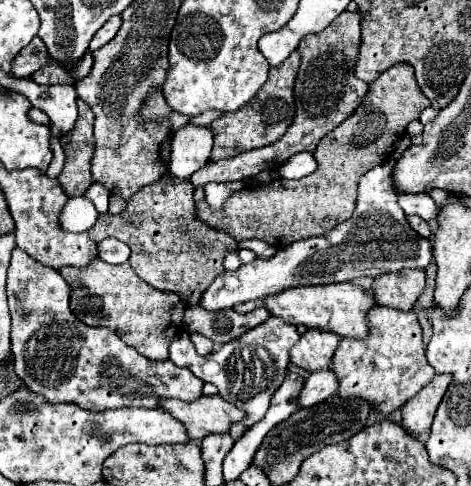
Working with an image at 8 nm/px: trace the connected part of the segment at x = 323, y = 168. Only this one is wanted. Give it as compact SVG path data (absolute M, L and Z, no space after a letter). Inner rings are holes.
M409 64L391 66L369 84L361 108L317 144L313 152L317 170L313 174L301 180L275 178L269 184L251 184L225 202L225 220L219 216L221 212L213 210L205 210L203 220L221 232L225 230L235 240L255 238L279 248L297 240L325 236L333 226L345 222L353 214L359 178L393 154L393 144L405 136L407 124L417 120L427 106L429 100L421 92L413 68Z

